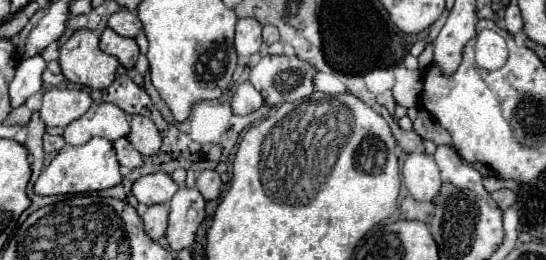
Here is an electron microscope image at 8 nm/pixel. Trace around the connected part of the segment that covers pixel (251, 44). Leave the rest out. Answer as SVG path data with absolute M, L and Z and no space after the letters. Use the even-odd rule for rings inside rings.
M242 18L236 24L234 48L238 56L252 56L262 46L262 26L254 18Z

